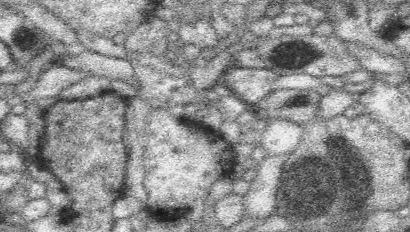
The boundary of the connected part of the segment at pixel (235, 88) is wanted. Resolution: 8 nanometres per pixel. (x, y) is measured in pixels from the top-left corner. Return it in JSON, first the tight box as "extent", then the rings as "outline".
{"extent":[220,68,278,107],"outline":[[[227,68],[220,78],[231,94],[244,98],[250,107],[256,107],[262,98],[276,92],[274,82],[278,76],[268,68]]]}

